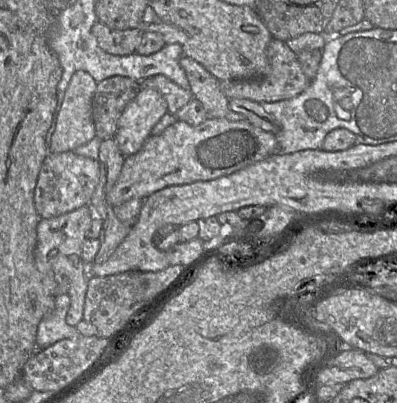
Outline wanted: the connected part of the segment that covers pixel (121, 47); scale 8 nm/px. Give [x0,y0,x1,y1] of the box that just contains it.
[91,21,144,56]

